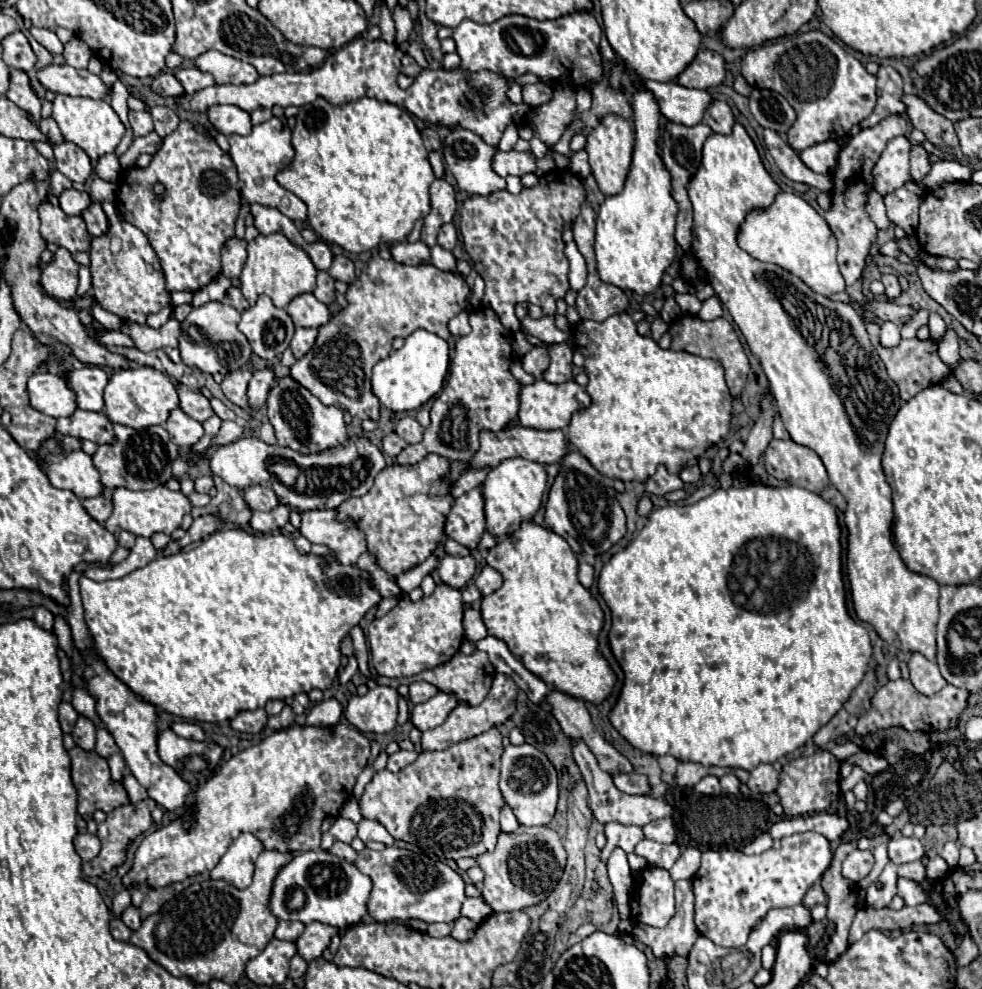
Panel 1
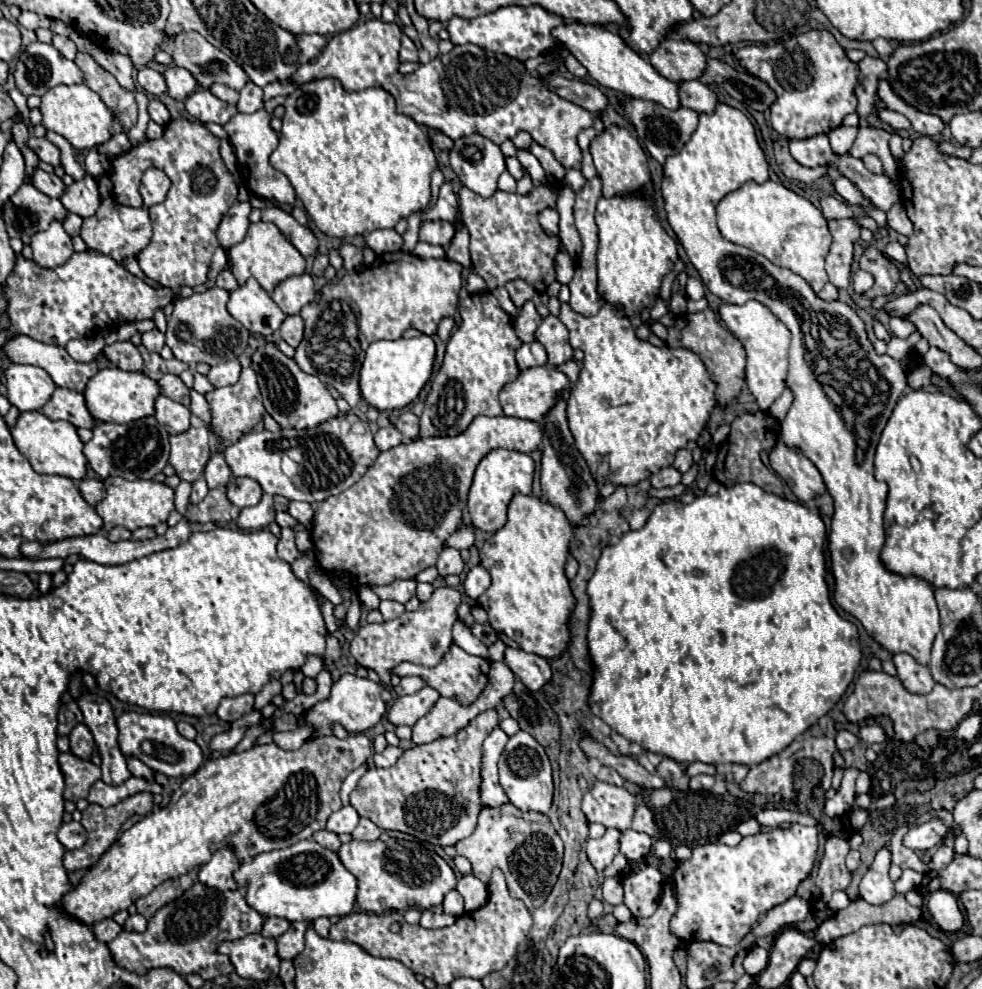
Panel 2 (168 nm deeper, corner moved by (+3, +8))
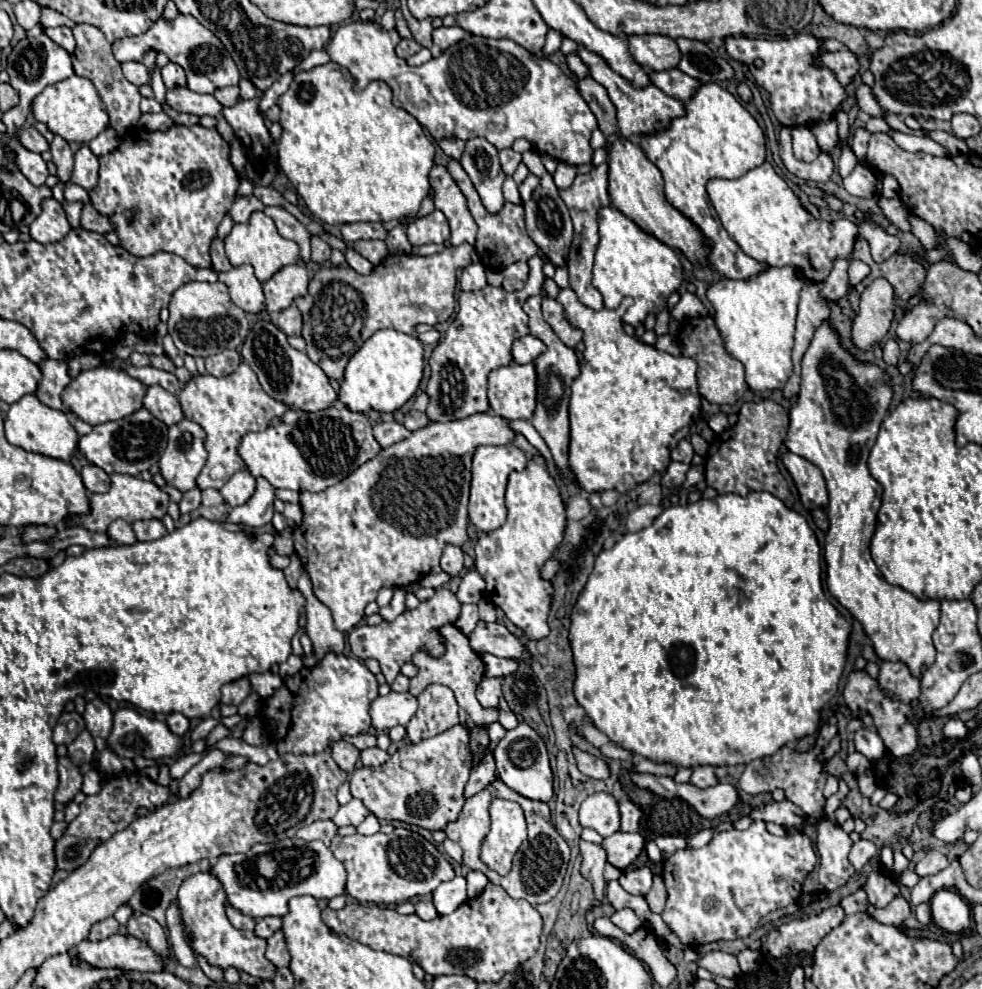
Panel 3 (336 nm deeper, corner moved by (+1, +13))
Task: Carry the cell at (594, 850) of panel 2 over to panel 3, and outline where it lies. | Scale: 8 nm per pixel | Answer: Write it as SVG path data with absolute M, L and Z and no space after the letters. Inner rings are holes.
M581 841L581 873L593 883L593 891L597 901L603 901L603 891L605 891L605 879L603 879L603 867L607 863L605 849L597 843Z

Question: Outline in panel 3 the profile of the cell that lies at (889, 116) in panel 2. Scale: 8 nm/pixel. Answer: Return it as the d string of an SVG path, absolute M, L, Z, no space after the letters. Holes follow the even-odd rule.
M861 85L861 87L857 89L857 101L859 101L861 111L869 113L871 117L883 117L883 115L887 113L887 111L877 103L877 99L873 99L873 91L871 91L871 87L867 87L867 85Z

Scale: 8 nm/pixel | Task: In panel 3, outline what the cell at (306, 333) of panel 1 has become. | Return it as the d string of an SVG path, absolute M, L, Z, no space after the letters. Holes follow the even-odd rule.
M295 305L283 309L279 313L279 329L285 333L285 335L295 335L295 337L301 337L301 313Z

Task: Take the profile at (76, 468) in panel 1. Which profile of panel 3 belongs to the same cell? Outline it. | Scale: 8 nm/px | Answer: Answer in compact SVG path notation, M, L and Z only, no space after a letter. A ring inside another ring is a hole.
M25 395L21 401L11 405L11 409L5 415L5 435L11 445L23 447L25 451L33 451L59 461L69 461L79 443L79 435L73 429L69 417L63 411L45 407L35 395Z

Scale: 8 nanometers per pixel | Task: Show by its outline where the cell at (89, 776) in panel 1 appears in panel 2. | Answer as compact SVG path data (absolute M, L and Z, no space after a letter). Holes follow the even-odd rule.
M71 752L59 754L59 768L65 778L63 798L71 800L71 802L87 798L87 792L93 786L93 782L97 782L101 778L99 766L95 766L89 760L79 760Z

